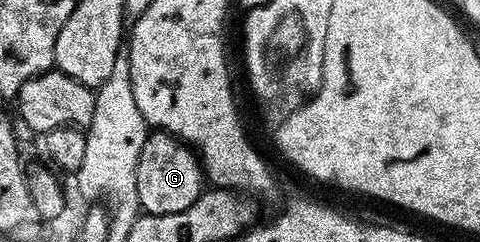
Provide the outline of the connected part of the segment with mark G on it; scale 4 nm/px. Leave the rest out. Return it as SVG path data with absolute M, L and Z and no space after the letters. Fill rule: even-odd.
M162 131L148 132L141 159L137 159L139 207L147 215L173 215L185 211L205 189L205 174L198 152L186 141Z

